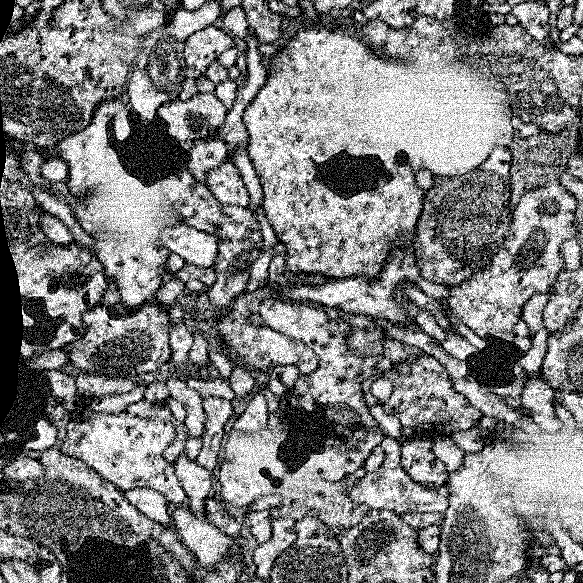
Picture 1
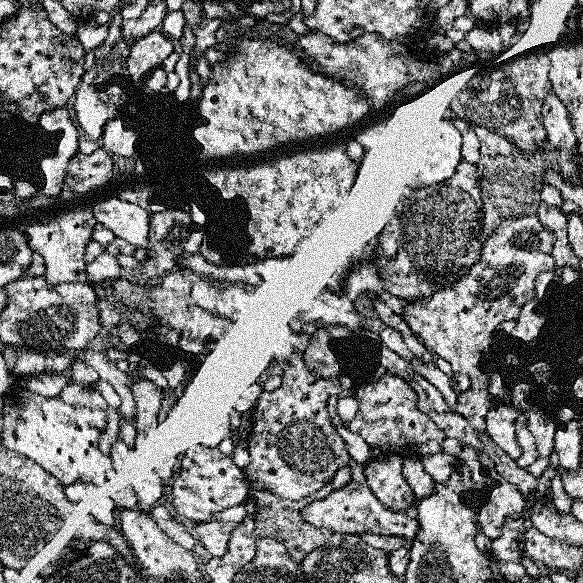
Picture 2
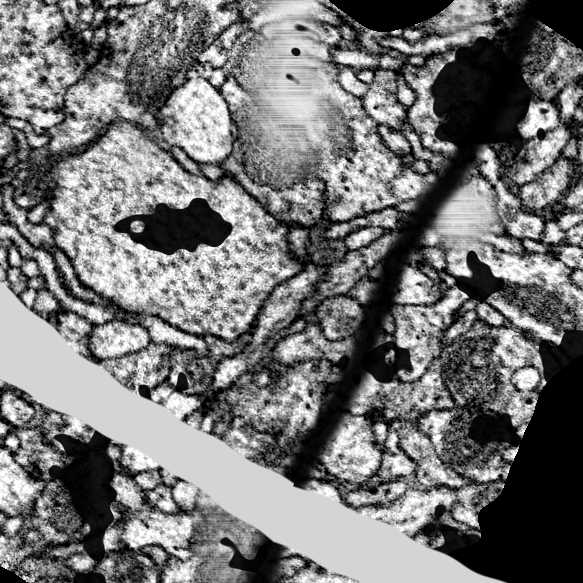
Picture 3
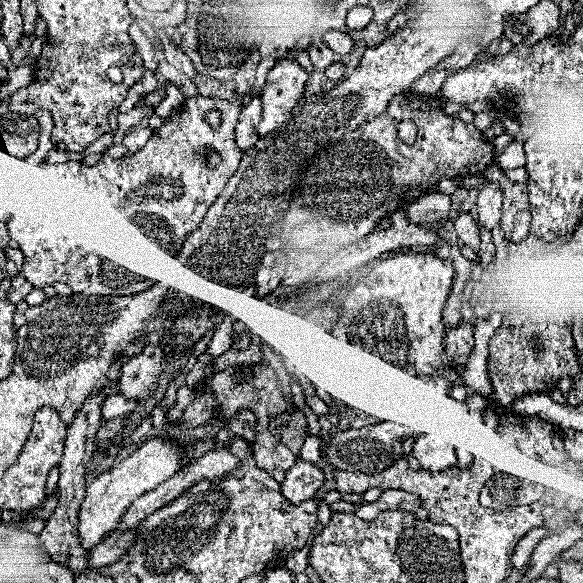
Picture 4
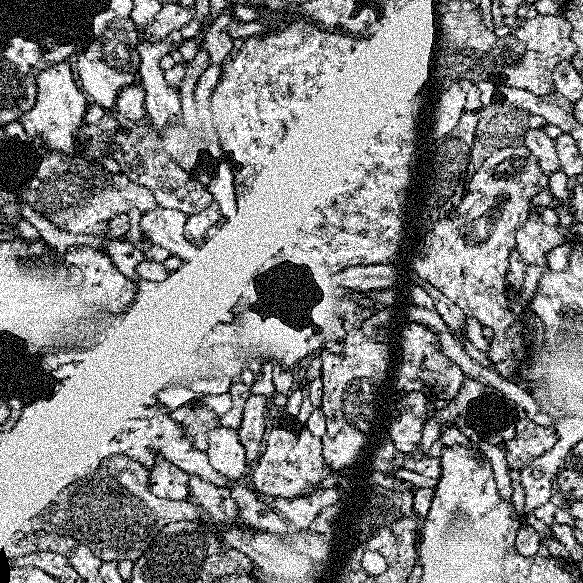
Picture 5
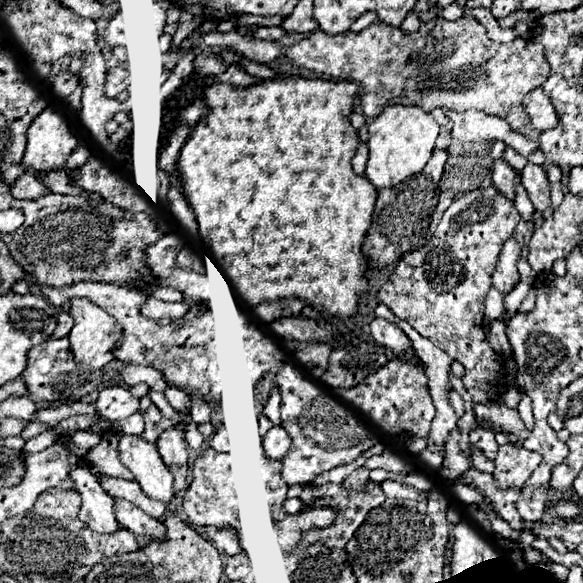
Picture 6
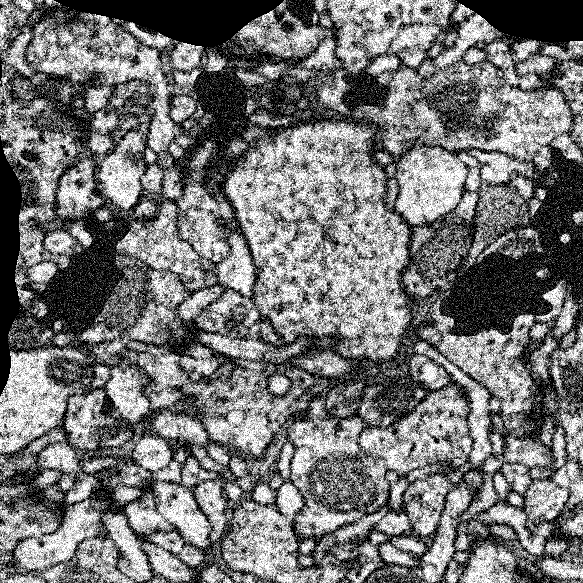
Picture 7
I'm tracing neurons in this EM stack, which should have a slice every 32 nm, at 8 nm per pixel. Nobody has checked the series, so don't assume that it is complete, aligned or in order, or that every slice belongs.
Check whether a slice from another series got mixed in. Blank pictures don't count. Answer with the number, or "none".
4

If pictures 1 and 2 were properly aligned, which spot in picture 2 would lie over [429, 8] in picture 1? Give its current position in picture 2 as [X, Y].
[376, 26]

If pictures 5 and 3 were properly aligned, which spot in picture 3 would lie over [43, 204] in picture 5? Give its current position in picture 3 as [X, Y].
[71, 534]

